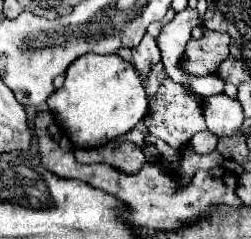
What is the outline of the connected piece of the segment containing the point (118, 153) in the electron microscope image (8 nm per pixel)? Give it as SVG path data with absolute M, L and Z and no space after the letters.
M114 139L112 143L108 143L108 147L104 145L94 149L76 149L74 153L80 163L108 163L128 175L140 171L146 163L142 147L124 139Z

